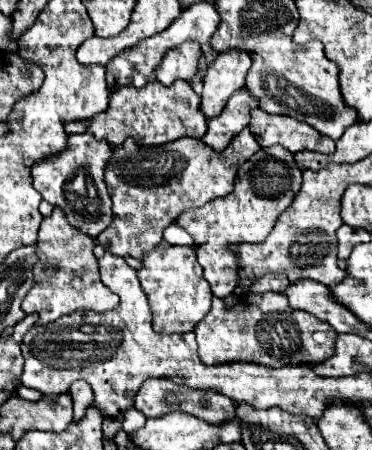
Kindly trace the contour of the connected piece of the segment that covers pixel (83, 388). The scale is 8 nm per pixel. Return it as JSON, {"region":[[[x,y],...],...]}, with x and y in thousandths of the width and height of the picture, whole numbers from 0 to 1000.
{"region":[[[212,844],[185,871],[196,884],[196,933],[212,933],[228,920],[228,907],[250,898],[250,867],[239,862],[239,853]]]}

